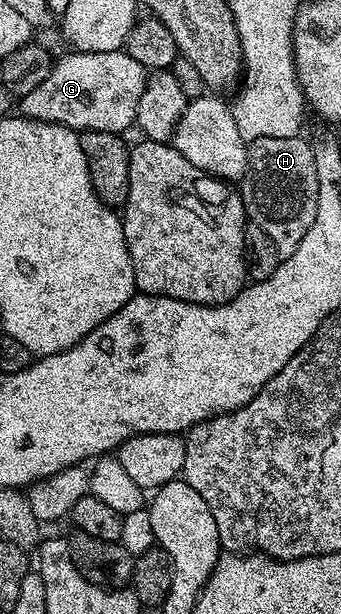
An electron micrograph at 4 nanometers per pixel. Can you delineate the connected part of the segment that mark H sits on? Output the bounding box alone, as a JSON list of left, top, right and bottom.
[241,136,317,258]

